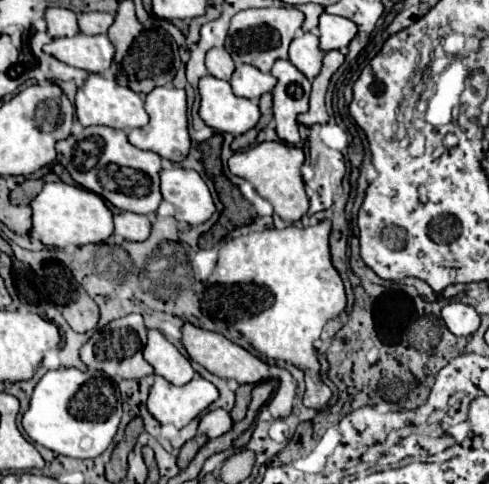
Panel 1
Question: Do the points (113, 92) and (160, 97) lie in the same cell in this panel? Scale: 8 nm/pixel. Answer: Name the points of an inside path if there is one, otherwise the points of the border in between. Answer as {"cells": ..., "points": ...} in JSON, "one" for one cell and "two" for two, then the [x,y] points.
{"cells":"two","points":[[127,133],[130,130],[136,128],[143,128],[149,122],[148,113],[145,111],[144,96]]}

